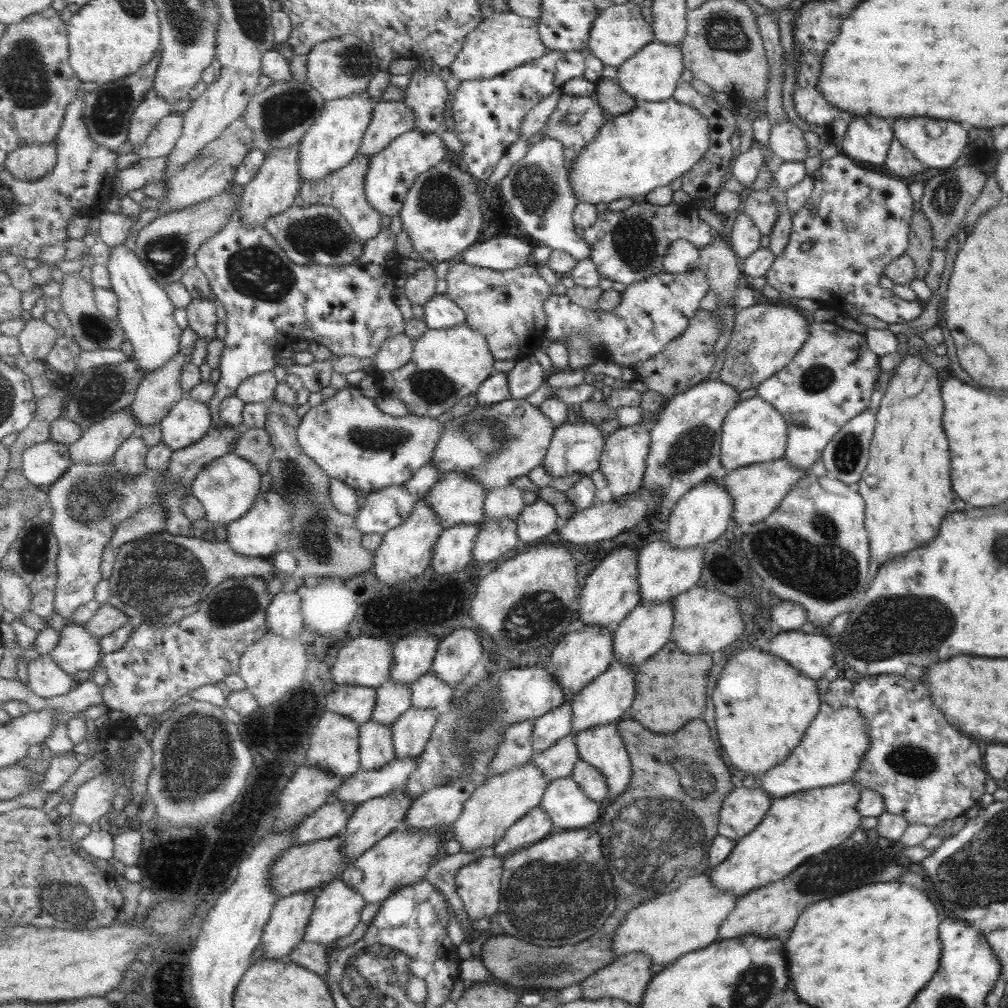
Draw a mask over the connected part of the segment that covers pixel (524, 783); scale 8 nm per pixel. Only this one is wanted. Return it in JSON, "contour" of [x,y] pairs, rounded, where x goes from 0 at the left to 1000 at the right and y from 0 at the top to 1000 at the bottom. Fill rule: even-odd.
{"contour":[[[530,755],[523,756],[511,765],[486,771],[482,778],[472,783],[469,791],[462,797],[460,808],[450,816],[450,831],[463,846],[488,841],[512,816],[539,798],[546,777],[543,768]]]}

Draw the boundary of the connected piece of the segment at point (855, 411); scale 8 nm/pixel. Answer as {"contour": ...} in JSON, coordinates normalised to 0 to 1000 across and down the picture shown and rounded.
{"contour":[[[807,319],[803,323],[803,332],[790,353],[770,371],[754,380],[749,386],[752,395],[760,397],[770,405],[780,417],[781,443],[778,454],[786,464],[800,469],[812,456],[819,440],[845,417],[847,413],[862,407],[863,395],[867,389],[867,381],[876,371],[873,366],[872,353],[860,344],[857,331],[849,330],[834,324],[829,319]]]}

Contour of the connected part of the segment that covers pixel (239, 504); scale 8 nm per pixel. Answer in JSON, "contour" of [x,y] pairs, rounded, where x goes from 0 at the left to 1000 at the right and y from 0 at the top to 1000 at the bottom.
{"contour":[[[227,449],[206,461],[190,483],[191,490],[203,500],[206,516],[228,521],[240,515],[253,503],[260,486],[260,470],[248,456],[234,449]]]}

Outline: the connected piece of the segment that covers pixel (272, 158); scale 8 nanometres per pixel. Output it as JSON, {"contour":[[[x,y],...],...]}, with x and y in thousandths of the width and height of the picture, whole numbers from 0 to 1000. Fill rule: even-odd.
{"contour":[[[296,146],[270,150],[256,175],[242,187],[238,209],[241,210],[241,219],[246,226],[263,225],[271,214],[288,209],[294,204],[294,196],[299,193],[302,182],[297,155]]]}

